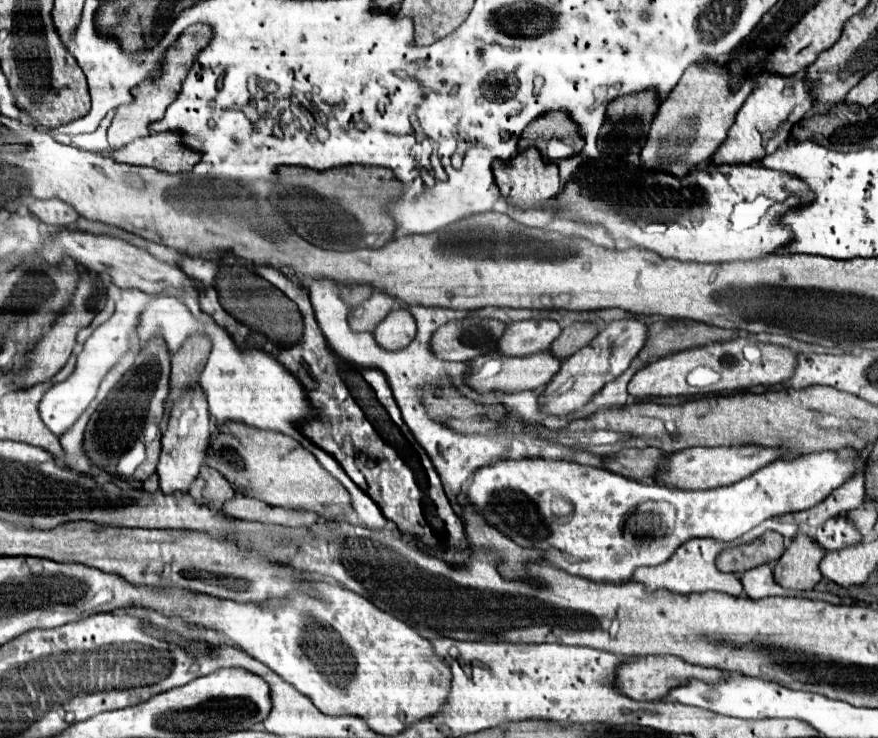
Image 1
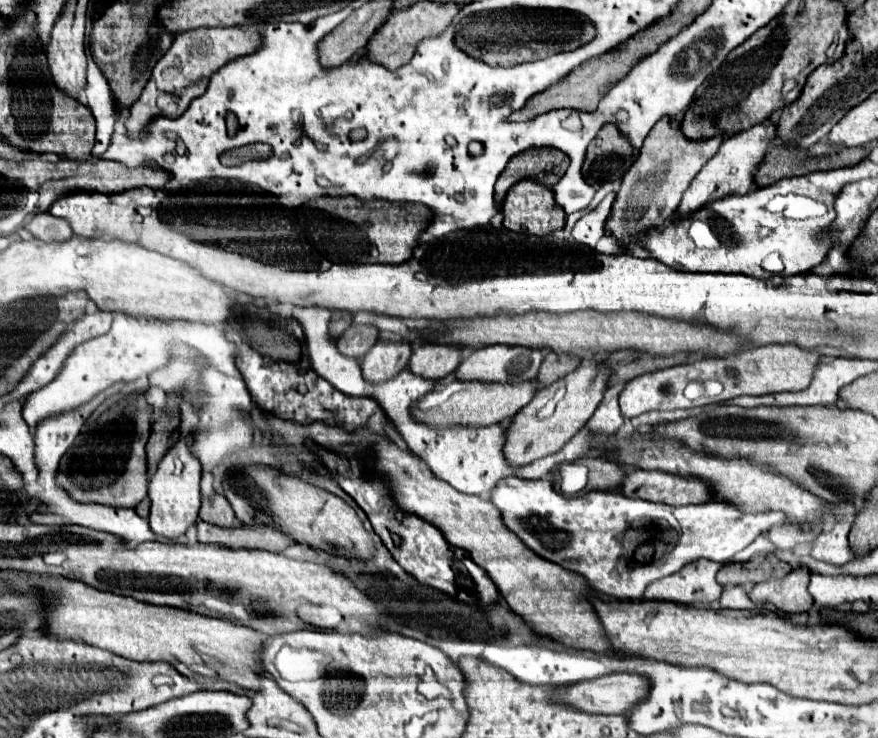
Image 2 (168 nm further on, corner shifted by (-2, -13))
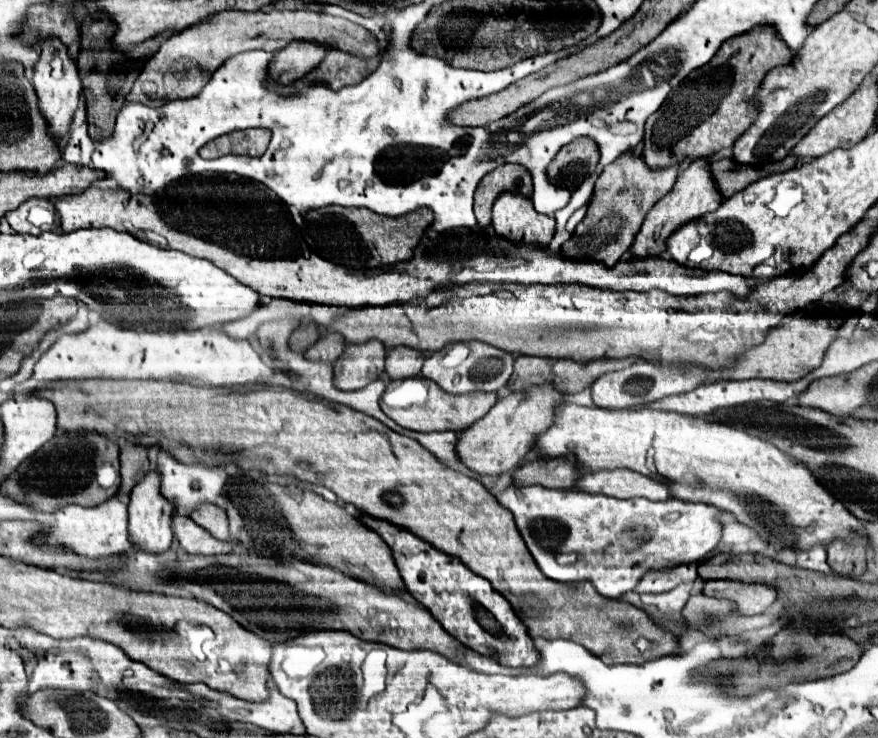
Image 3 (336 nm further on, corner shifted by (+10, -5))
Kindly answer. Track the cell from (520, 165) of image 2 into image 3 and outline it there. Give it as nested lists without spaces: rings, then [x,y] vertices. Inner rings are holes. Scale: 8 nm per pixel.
[[[503,164],[489,172],[475,192],[475,218],[481,230],[487,230],[491,224],[491,206],[495,198],[503,192],[519,192],[520,181],[529,179],[529,172],[517,164]]]

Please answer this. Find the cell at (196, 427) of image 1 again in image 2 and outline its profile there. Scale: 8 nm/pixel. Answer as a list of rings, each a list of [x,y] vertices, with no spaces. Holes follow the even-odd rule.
[[[193,436],[181,438],[159,462],[157,472],[149,482],[149,498],[151,498],[151,530],[169,540],[179,538],[185,530],[197,520],[197,512],[201,506],[201,462],[193,456]]]

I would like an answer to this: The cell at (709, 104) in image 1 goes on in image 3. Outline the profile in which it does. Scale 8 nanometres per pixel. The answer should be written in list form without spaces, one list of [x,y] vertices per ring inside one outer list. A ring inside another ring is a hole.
[[[625,154],[609,164],[597,178],[593,198],[587,206],[583,222],[577,224],[573,236],[561,246],[567,258],[595,258],[605,266],[615,266],[629,250],[635,234],[639,232],[645,214],[673,188],[679,166],[667,170],[653,170],[643,162],[641,156]]]

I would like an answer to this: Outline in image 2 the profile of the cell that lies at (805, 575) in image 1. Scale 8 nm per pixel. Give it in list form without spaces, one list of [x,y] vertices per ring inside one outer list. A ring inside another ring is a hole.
[[[797,566],[781,580],[767,580],[753,586],[749,596],[757,604],[771,602],[779,612],[785,614],[807,612],[813,608],[813,596],[807,590],[809,578],[811,572],[805,566]]]

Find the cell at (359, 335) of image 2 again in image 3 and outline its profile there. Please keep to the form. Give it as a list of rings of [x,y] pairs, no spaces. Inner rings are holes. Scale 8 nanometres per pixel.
[[[327,334],[319,338],[307,352],[305,358],[309,360],[323,360],[323,362],[335,362],[343,352],[343,338],[339,334]]]

